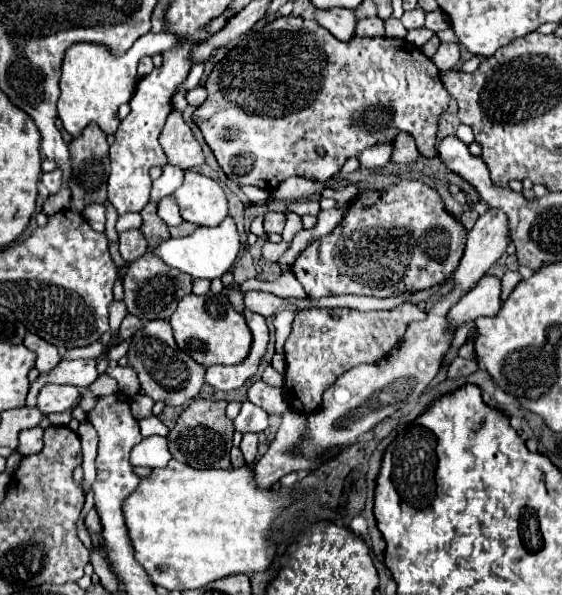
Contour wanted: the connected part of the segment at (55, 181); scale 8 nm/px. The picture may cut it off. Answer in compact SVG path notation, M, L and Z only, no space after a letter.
M42 173L40 179L50 193L58 193L62 187L62 173Z

